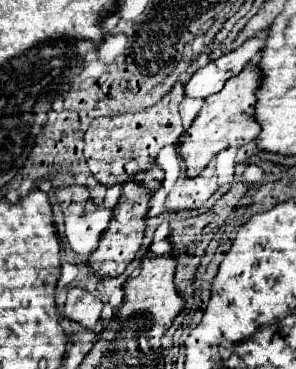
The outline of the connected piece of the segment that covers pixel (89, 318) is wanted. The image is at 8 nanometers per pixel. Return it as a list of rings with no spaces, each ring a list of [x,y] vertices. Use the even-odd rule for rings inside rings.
[[[76,286],[68,290],[68,300],[64,304],[64,316],[74,322],[80,322],[86,328],[94,328],[94,324],[100,320],[102,308],[104,308],[104,302],[100,298]]]

